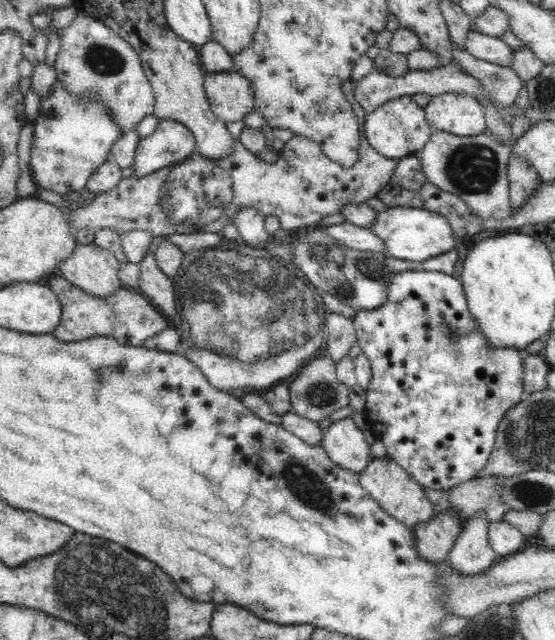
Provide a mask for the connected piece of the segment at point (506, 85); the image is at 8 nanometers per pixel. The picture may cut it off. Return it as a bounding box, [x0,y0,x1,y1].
[450,42,522,107]

